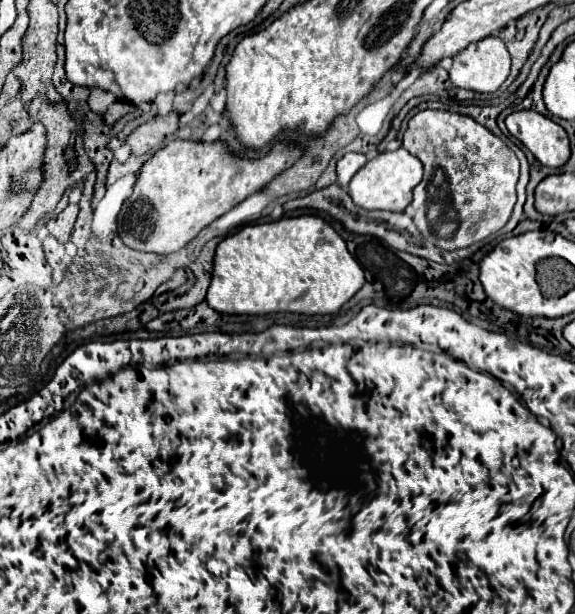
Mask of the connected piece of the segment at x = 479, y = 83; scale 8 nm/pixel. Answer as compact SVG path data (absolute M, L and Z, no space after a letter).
M485 37L453 57L449 79L461 89L493 93L507 79L509 67L511 57L505 43L499 37Z

